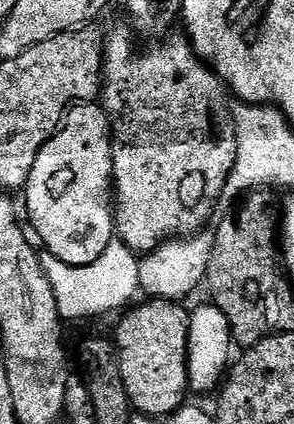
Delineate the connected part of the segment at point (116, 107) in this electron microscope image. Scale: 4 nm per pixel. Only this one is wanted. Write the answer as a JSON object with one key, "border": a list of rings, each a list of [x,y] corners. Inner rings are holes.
{"border":[[[124,24],[117,25],[105,36],[101,107],[111,123],[115,236],[130,252],[146,254],[166,240],[194,236],[208,227],[207,219],[215,208],[215,199],[220,199],[235,165],[237,138],[227,100],[229,89],[199,59],[190,39],[183,34],[171,34],[156,43],[159,44],[156,48],[138,52],[131,41],[132,29]]]}

